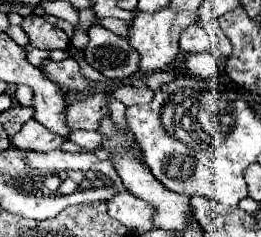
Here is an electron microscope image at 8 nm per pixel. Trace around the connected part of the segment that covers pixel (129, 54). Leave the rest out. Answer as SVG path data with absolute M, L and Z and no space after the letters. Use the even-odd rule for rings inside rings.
M92 26L88 36L86 62L106 78L128 78L138 70L138 52L126 38L100 26Z

